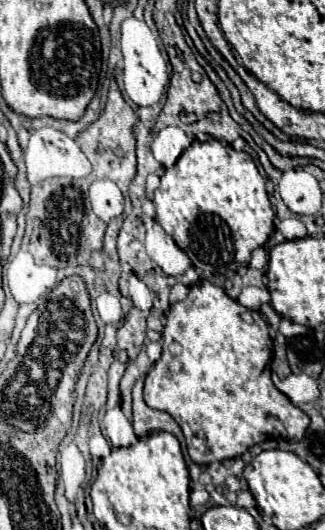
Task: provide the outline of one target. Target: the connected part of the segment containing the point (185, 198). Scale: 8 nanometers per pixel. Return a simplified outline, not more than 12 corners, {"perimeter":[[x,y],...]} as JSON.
{"perimeter":[[194,140],[156,222],[202,278],[232,276],[274,230],[252,156]]}

